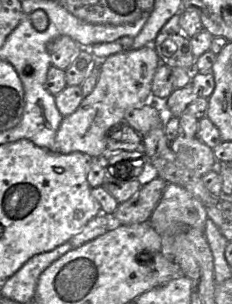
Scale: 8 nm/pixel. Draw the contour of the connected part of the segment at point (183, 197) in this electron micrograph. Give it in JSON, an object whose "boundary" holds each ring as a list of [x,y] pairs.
{"boundary":[[[168,183],[149,223],[162,237],[162,253],[172,258],[172,235],[179,226],[205,229],[206,207],[185,188]]]}

